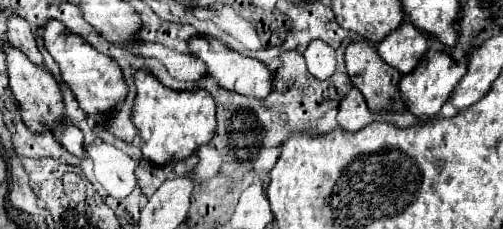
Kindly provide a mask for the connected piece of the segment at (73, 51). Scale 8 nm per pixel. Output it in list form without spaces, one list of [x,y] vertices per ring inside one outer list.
[[[48,20],[44,26],[44,48],[50,52],[50,56],[60,66],[60,74],[64,84],[72,90],[76,96],[80,108],[86,114],[100,114],[100,112],[112,112],[116,106],[120,106],[128,94],[128,86],[124,82],[120,66],[104,56],[102,52],[96,52],[90,44],[86,44],[80,36],[68,32],[64,24],[58,20]]]

